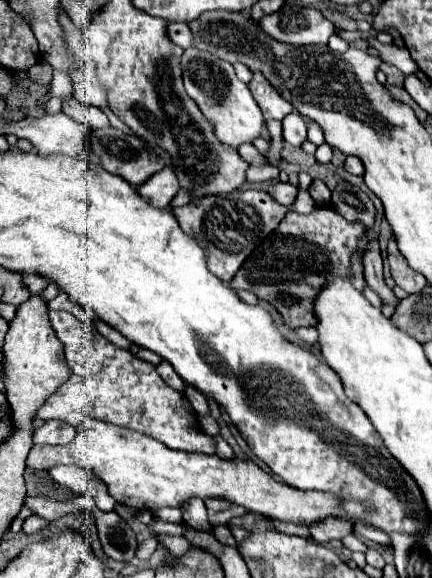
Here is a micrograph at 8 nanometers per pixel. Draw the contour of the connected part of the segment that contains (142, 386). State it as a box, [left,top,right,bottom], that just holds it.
[36,310,214,454]

